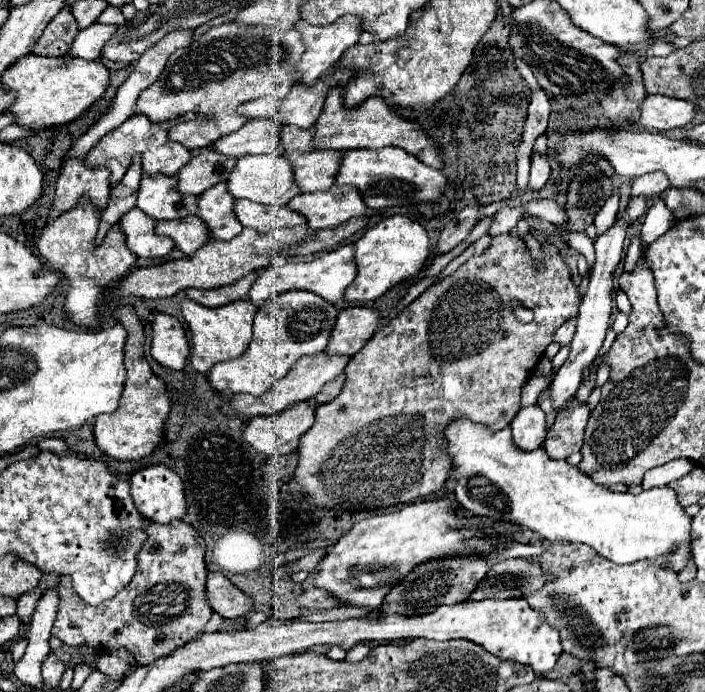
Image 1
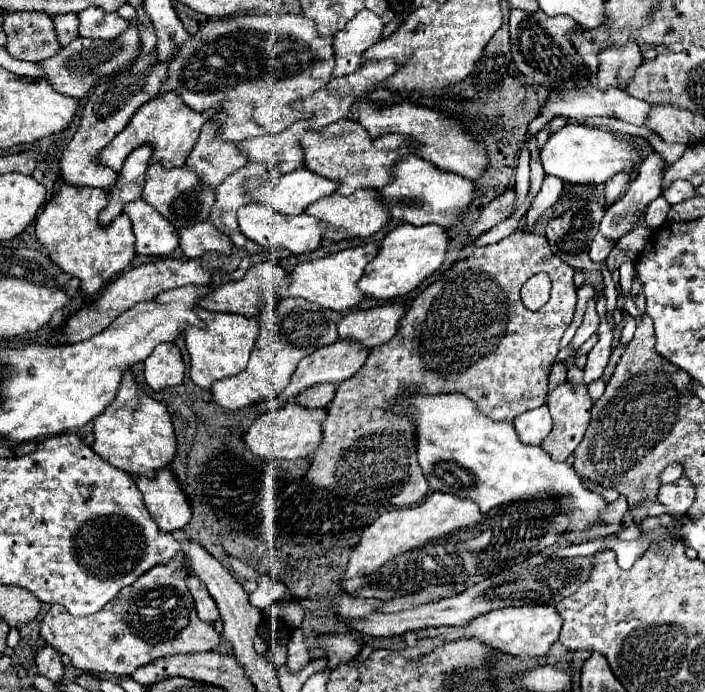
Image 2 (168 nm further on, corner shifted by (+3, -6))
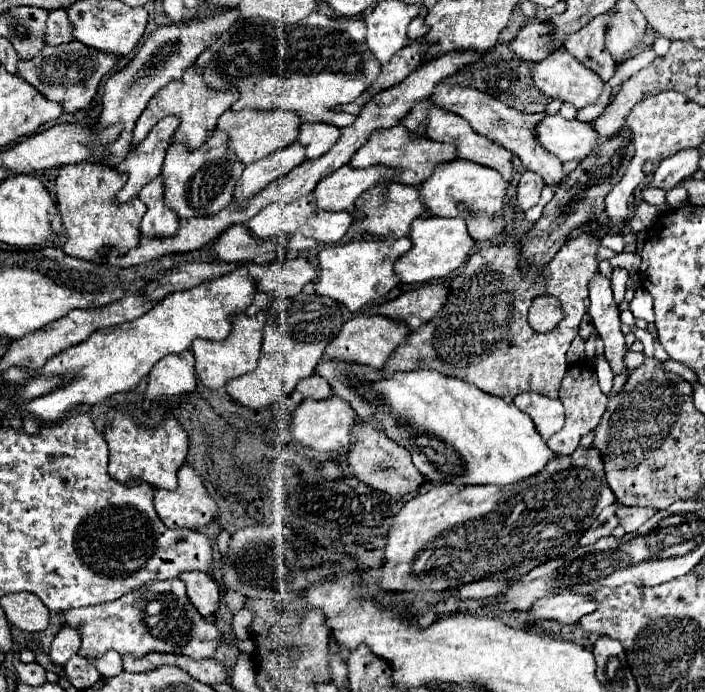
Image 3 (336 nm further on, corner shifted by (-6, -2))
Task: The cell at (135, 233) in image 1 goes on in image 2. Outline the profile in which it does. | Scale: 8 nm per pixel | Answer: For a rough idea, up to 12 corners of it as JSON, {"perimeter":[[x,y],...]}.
{"perimeter":[[143,200],[123,212],[137,254],[169,256],[175,228]]}

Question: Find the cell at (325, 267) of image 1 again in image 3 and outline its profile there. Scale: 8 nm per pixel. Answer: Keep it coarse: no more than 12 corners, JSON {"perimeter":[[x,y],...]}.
{"perimeter":[[408,236],[324,246],[314,294],[350,312],[384,298]]}

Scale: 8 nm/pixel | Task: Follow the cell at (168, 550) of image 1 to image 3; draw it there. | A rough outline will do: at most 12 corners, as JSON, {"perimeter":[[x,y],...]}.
{"perimeter":[[148,582],[68,610],[78,654],[172,652],[204,660],[222,640],[184,582]]}

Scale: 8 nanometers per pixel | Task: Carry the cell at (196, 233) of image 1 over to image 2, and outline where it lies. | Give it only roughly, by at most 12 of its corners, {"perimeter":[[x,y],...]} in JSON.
{"perimeter":[[209,220],[181,228],[187,258],[233,252],[231,240]]}

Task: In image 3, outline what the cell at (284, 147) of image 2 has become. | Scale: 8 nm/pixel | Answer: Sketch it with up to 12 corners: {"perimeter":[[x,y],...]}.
{"perimeter":[[302,124],[306,158],[320,158],[340,138],[332,124]]}

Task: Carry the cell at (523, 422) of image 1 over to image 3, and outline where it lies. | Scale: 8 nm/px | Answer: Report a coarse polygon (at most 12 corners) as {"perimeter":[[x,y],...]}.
{"perimeter":[[522,392],[514,404],[544,440],[564,426],[558,398]]}

